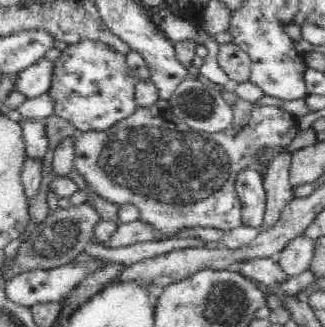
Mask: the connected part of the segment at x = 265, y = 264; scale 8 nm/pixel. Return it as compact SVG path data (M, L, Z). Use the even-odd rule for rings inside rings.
M272 257L243 259L235 262L230 269L266 286L275 286L291 278Z

